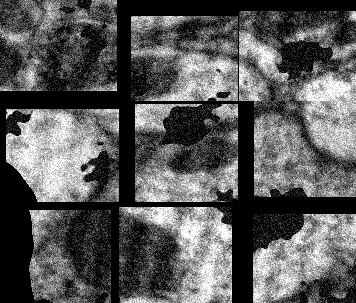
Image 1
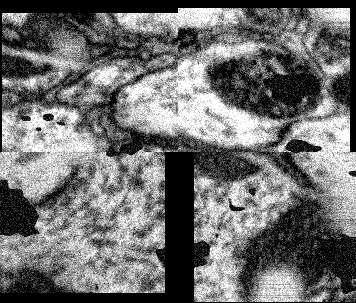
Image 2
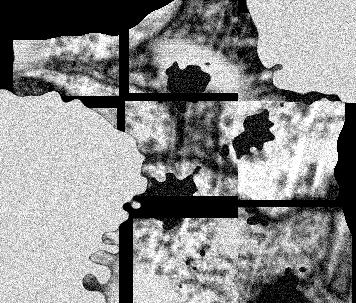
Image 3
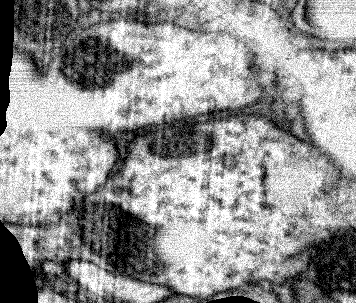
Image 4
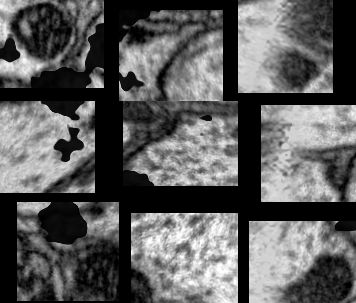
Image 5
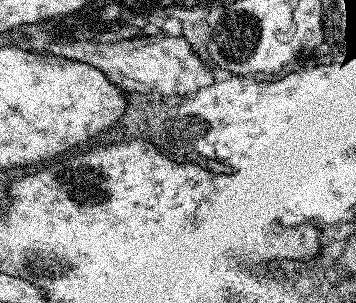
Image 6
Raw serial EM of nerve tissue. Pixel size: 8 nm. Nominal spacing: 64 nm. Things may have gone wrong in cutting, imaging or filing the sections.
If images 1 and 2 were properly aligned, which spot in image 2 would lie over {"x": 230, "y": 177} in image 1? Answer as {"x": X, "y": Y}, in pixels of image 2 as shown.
{"x": 201, "y": 190}

